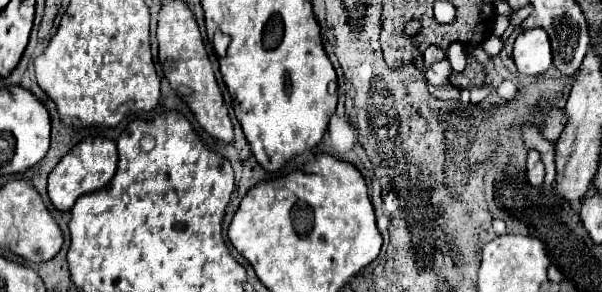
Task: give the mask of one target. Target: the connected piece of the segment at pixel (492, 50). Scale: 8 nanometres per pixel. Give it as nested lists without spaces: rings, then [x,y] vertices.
[[[491,35],[491,37],[487,37],[487,39],[481,43],[481,47],[483,47],[483,51],[485,51],[489,57],[495,57],[495,55],[499,55],[499,51],[501,51],[501,47],[503,47],[503,41],[501,41],[499,37]]]

